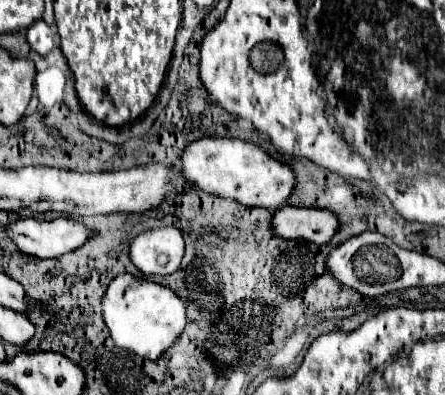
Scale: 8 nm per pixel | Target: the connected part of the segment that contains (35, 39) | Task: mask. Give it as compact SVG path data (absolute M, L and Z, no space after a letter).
M44 20L34 22L28 28L26 36L28 36L28 44L42 56L48 54L52 50L52 46L54 46L54 32L50 30L50 26Z

